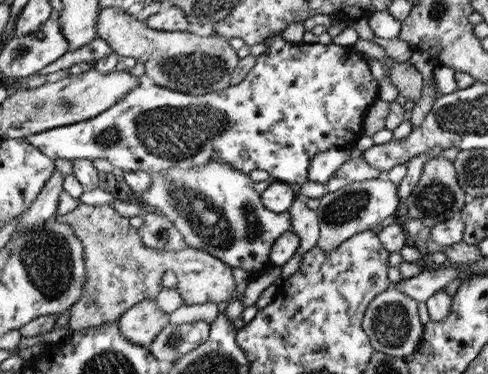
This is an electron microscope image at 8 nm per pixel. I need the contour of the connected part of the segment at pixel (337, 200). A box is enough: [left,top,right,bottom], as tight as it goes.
[315,178,402,252]

